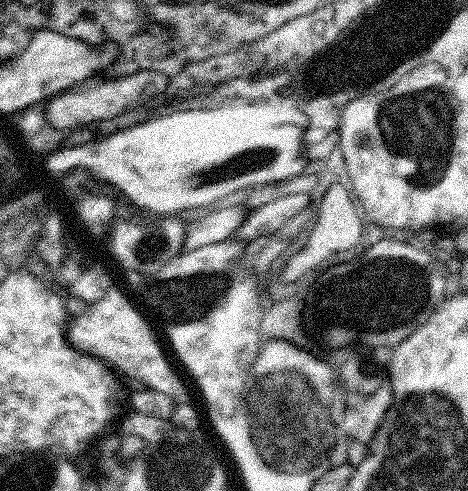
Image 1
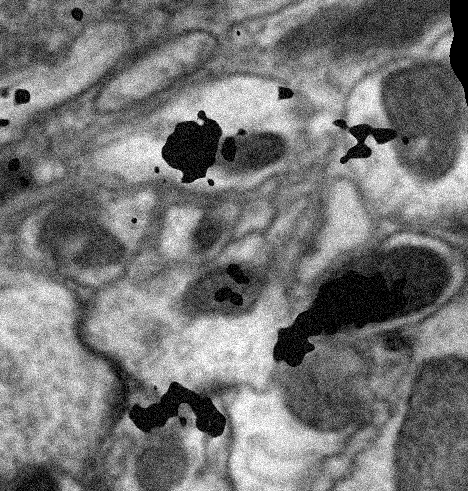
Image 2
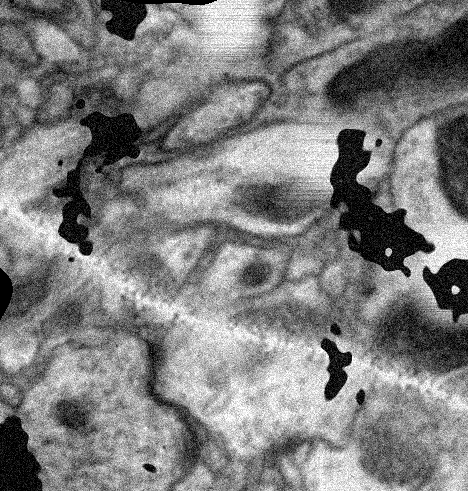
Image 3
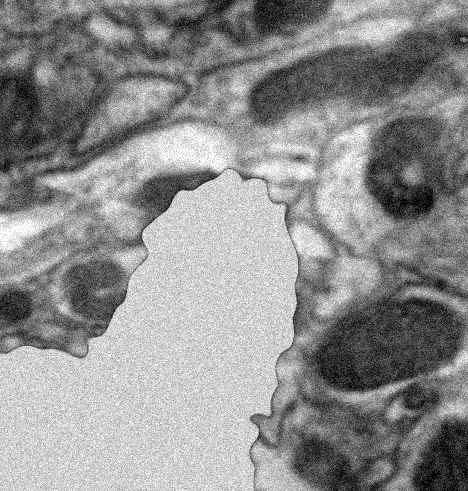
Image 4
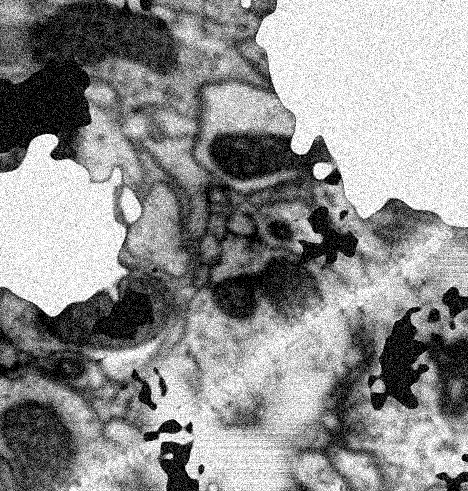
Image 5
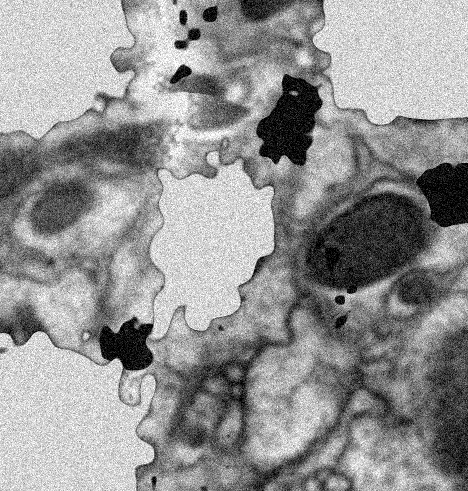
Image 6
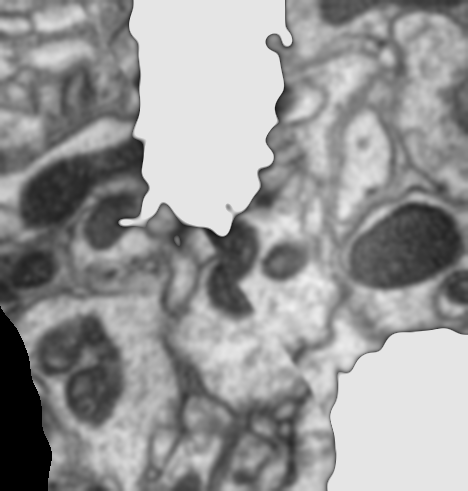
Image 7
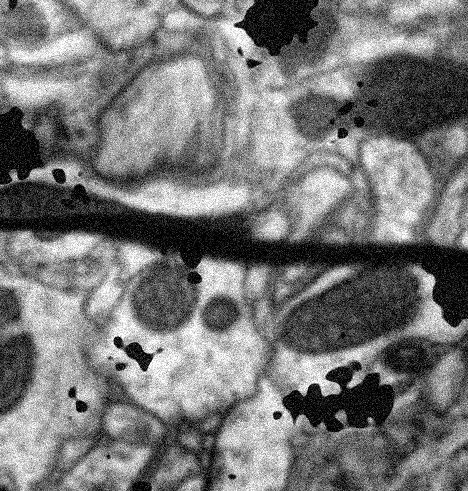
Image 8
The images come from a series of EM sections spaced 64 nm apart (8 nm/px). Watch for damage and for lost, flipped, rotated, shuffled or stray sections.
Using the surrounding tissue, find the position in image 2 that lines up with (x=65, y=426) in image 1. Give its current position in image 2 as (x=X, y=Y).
(x=68, y=433)

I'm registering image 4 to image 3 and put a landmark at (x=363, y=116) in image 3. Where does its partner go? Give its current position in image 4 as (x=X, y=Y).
(x=289, y=124)

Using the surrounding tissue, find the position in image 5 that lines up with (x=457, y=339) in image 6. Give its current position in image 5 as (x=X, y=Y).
(x=35, y=419)

